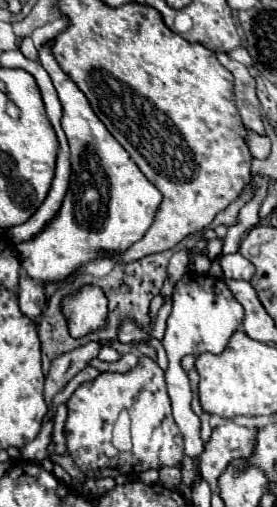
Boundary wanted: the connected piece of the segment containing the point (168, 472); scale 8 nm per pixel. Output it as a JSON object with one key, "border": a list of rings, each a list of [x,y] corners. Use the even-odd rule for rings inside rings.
{"border":[[[161,466],[159,468],[159,482],[165,484],[165,488],[177,488],[181,482],[181,470],[177,466]]]}

